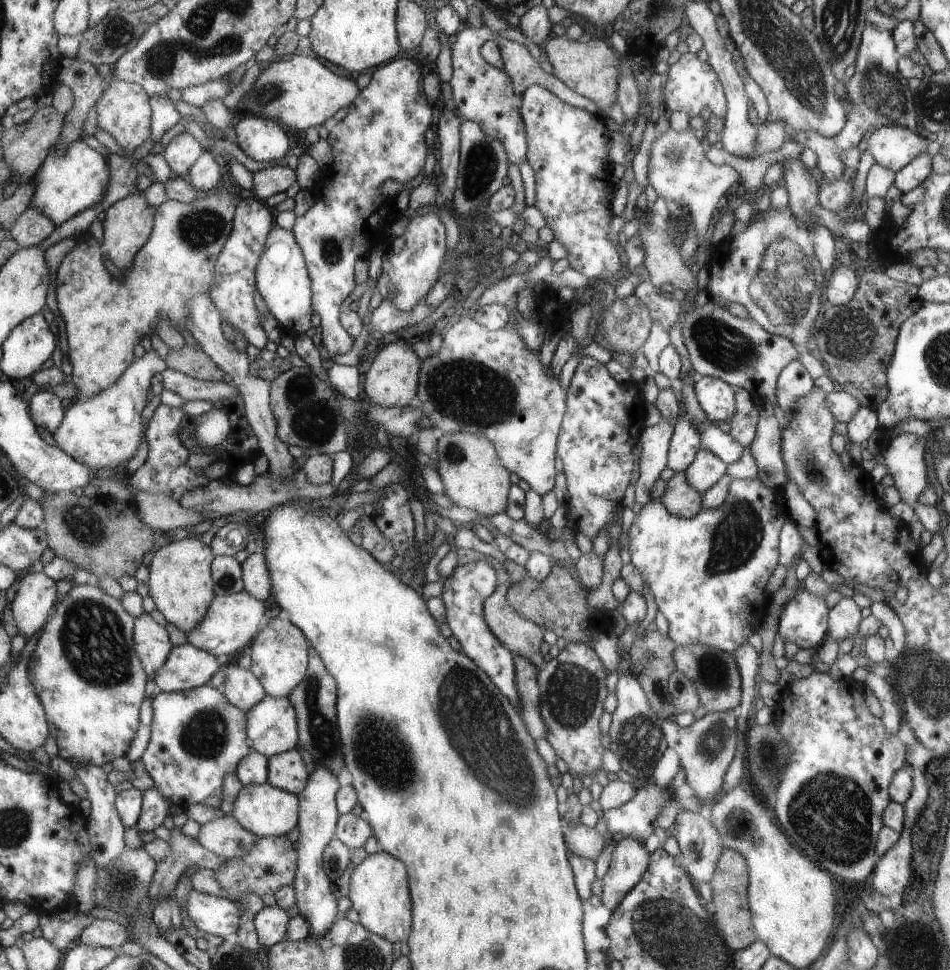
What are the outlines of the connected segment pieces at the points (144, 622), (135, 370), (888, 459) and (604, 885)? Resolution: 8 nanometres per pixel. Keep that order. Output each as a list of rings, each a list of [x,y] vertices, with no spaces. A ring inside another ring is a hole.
[[[143,614],[135,618],[134,627],[135,648],[146,668],[147,696],[145,698],[156,697],[157,686],[155,676],[159,670],[166,666],[167,658],[170,658],[174,650],[173,642],[169,640],[169,632],[165,626],[161,626],[151,614]]]
[[[150,348],[144,352],[141,358],[137,358],[122,378],[115,382],[114,386],[99,392],[93,398],[87,400],[78,400],[72,406],[67,408],[63,425],[55,432],[54,440],[60,448],[63,448],[67,454],[71,454],[75,460],[83,462],[86,466],[91,466],[99,470],[100,468],[115,468],[115,466],[126,465],[126,463],[137,454],[143,438],[146,437],[145,420],[143,420],[143,410],[149,404],[151,399],[151,380],[156,373],[168,370],[165,359],[159,358],[159,354]]]
[[[901,433],[892,437],[885,450],[879,452],[882,457],[873,456],[871,460],[861,461],[860,464],[867,471],[871,471],[875,464],[881,464],[893,478],[893,486],[901,501],[913,507],[927,484],[923,454],[925,437]]]
[[[635,838],[614,839],[615,848],[605,875],[600,879],[602,907],[612,912],[646,873],[650,854]]]

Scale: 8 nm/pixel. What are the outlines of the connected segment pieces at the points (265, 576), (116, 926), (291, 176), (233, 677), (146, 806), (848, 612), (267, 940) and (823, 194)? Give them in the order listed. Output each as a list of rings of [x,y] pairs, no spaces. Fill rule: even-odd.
[[[264,552],[249,555],[242,563],[243,582],[246,583],[246,591],[253,594],[258,600],[267,600],[273,593],[273,580],[271,570],[267,566],[267,558]]]
[[[95,920],[91,926],[85,928],[80,935],[82,945],[89,947],[103,947],[119,949],[122,944],[129,941],[129,932],[121,923],[113,920]]]
[[[274,166],[268,167],[253,174],[253,189],[250,195],[266,202],[281,192],[287,192],[295,182],[298,182],[296,170],[291,166]]]
[[[235,665],[231,672],[226,672],[225,695],[240,710],[249,712],[255,704],[259,704],[267,695],[259,678],[252,670],[245,670]]]
[[[149,788],[144,793],[142,814],[139,823],[136,825],[139,832],[152,832],[159,828],[172,814],[173,805],[161,793],[159,788]]]
[[[842,597],[828,610],[828,634],[837,643],[851,638],[854,645],[859,644],[857,624],[862,620],[860,608],[852,598]]]
[[[278,905],[266,907],[254,916],[255,925],[263,946],[270,948],[287,939],[291,916]]]
[[[817,166],[810,170],[810,176],[816,180],[818,186],[817,200],[822,208],[835,211],[847,204],[847,200],[851,196],[850,182],[842,179],[829,180],[823,176],[823,172],[819,172]]]

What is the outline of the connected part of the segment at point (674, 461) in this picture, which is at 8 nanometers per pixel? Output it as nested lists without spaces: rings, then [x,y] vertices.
[[[687,418],[676,422],[668,445],[666,466],[673,473],[685,471],[700,450],[700,441],[697,430]]]

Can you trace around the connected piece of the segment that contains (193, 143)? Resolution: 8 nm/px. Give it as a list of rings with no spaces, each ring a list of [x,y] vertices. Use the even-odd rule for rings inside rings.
[[[189,132],[179,133],[170,140],[163,155],[173,168],[174,175],[188,176],[206,148]]]

